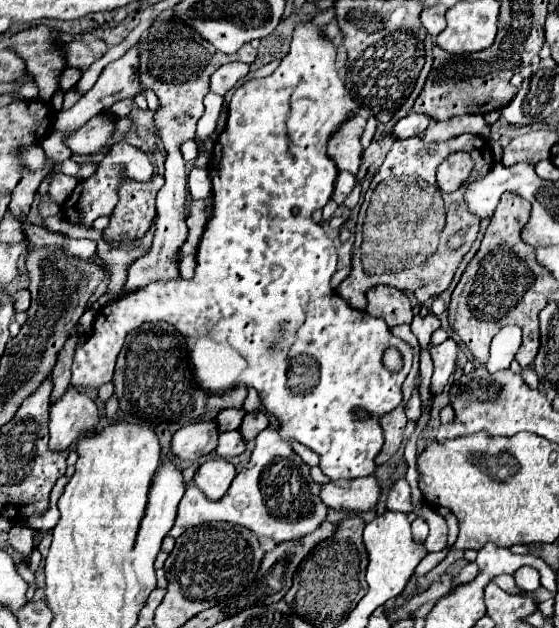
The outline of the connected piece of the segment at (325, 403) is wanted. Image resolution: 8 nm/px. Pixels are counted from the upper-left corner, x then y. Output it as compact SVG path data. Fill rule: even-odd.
M311 22L295 28L289 56L301 62L301 66L291 66L291 78L295 80L299 74L299 84L291 94L291 112L287 120L289 152L295 158L293 188L247 188L247 182L229 182L223 184L223 196L219 196L215 180L213 218L207 222L201 236L193 278L157 280L103 306L95 318L95 332L75 348L71 386L97 390L111 382L117 354L127 332L145 322L165 320L185 336L195 382L207 394L223 394L237 386L255 388L267 414L277 418L283 440L293 438L317 452L321 456L319 468L331 480L353 480L369 476L377 468L375 456L383 446L379 418L401 404L401 384L413 364L413 346L395 338L383 320L351 308L329 284L337 264L337 250L323 226L311 220L311 214L323 208L331 198L337 168L327 156L325 144L343 120L355 112L355 102L335 68L337 48L325 40L323 32ZM389 346L395 346L403 354L403 368L397 374L391 374L381 362L383 350ZM355 408L365 408L371 418L355 418Z

